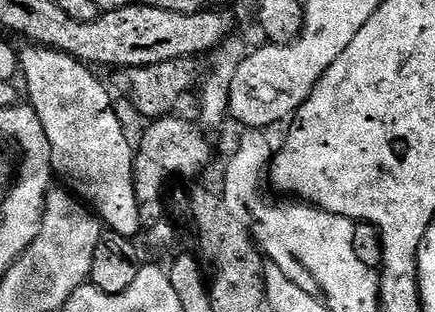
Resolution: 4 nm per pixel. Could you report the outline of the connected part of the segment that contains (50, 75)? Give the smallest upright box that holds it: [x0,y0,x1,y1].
[20,45,142,238]

